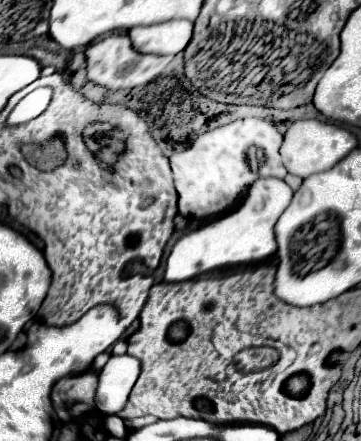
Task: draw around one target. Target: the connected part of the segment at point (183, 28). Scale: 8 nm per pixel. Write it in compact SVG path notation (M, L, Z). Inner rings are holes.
M172 19L146 27L132 27L128 35L134 49L140 53L176 55L186 49L192 37L192 23L188 19Z

